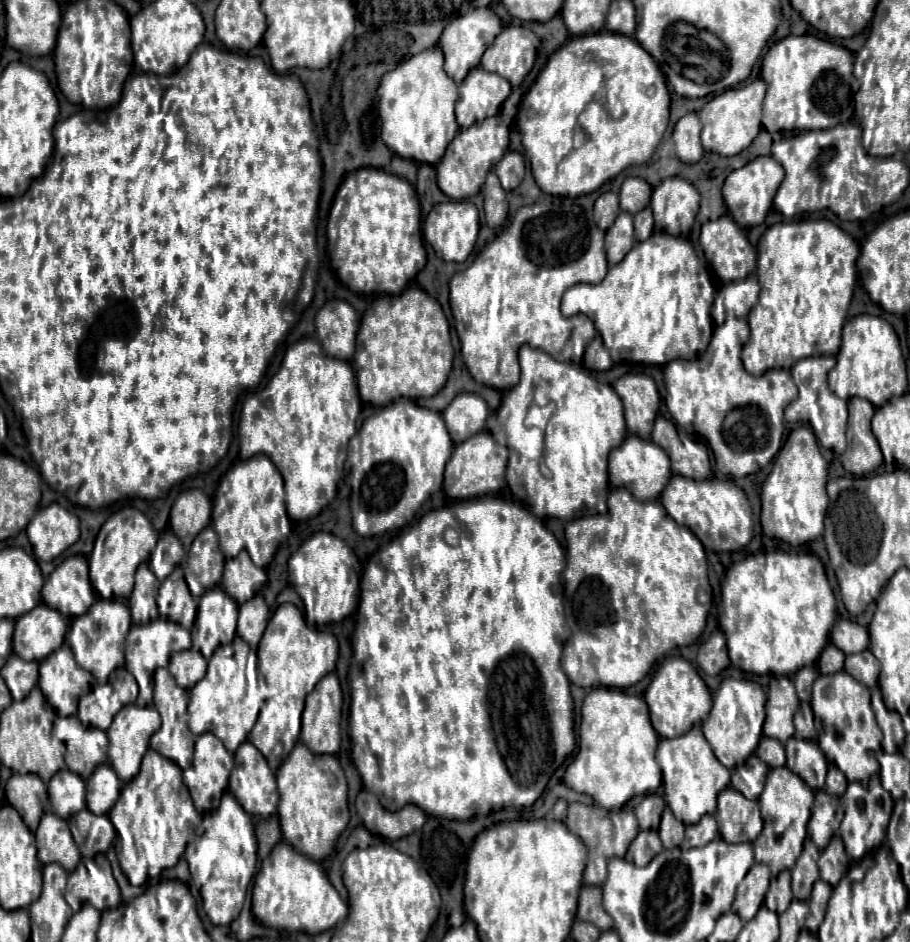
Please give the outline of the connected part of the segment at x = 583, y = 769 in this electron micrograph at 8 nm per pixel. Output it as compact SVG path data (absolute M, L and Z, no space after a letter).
M593 689L581 707L579 753L567 767L563 781L577 793L591 795L603 809L619 811L635 795L655 791L661 785L661 769L655 763L657 743L659 737L641 697L617 689Z

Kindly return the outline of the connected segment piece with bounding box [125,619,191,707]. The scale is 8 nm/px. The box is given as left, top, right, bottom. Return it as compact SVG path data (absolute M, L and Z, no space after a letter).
M155 619L145 625L133 625L127 635L125 645L125 667L133 673L133 677L139 683L139 707L151 707L153 705L153 673L157 667L167 667L169 657L173 651L189 649L191 647L191 635L181 625L175 625L167 619Z

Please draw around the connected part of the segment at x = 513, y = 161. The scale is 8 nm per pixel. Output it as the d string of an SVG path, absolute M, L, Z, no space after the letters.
M507 151L503 155L503 159L495 165L495 173L497 173L505 191L515 189L523 181L523 175L525 175L523 155L515 153L515 151Z

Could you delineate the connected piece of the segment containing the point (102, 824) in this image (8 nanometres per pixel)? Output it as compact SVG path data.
M89 809L79 811L68 824L82 857L91 858L95 853L105 853L115 839L115 827L109 817L95 815Z

